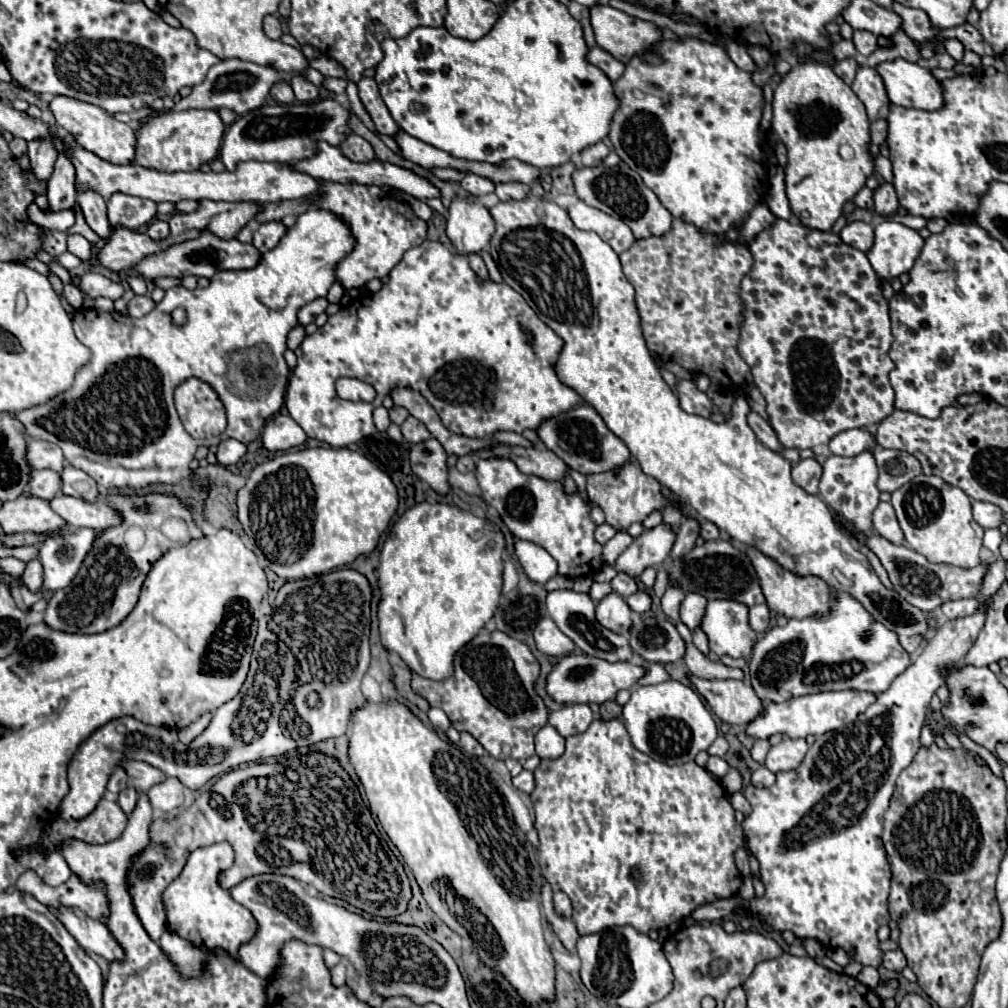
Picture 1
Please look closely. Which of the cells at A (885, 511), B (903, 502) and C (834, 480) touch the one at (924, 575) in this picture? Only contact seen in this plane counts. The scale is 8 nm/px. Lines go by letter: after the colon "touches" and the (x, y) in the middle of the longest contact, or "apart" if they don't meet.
A: touches (887, 538)
B: touches (941, 563)
C: touches (856, 526)

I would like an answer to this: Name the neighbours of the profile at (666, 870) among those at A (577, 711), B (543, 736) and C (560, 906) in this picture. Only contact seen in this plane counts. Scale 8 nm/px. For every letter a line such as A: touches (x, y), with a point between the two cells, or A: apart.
A: touches (581, 732)
B: touches (559, 755)
C: touches (568, 899)

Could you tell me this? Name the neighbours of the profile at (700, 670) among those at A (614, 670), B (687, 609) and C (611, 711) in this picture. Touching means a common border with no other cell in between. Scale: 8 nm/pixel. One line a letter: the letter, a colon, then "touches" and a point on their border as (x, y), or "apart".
A: apart
B: touches (685, 626)
C: apart

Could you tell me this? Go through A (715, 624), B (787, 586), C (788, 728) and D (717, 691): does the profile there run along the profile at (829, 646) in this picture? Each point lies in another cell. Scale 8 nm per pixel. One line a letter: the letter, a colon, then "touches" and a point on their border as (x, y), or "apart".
A: touches (751, 647)
B: touches (812, 616)
C: touches (838, 690)
D: touches (756, 694)

